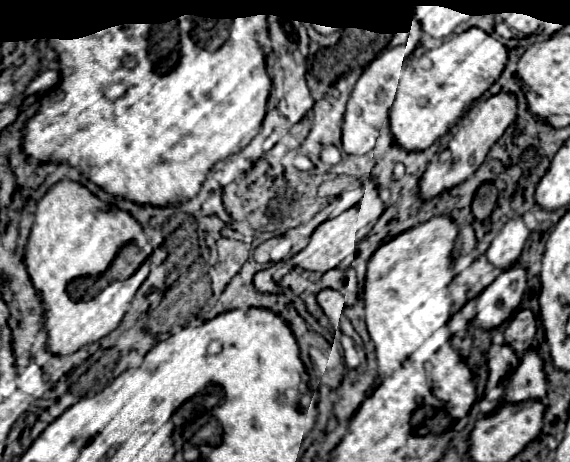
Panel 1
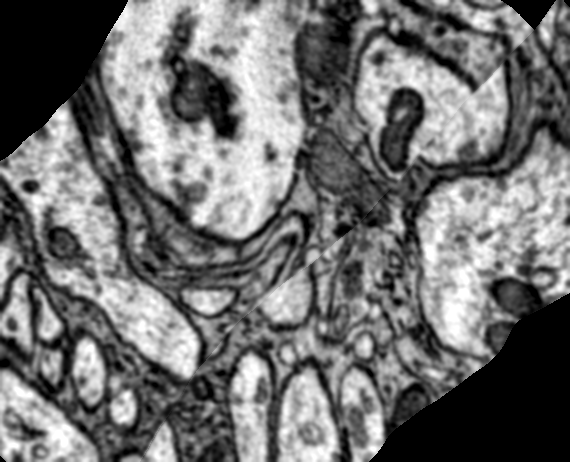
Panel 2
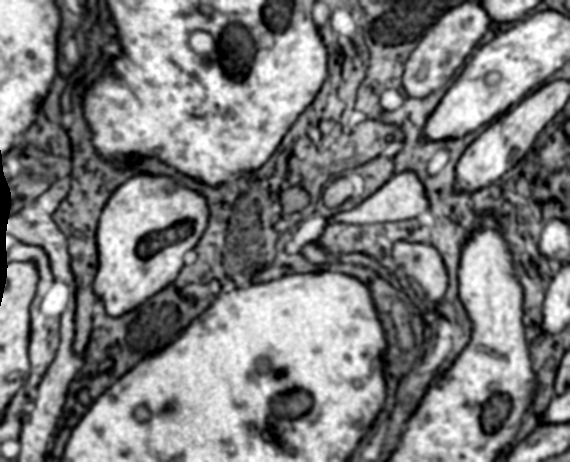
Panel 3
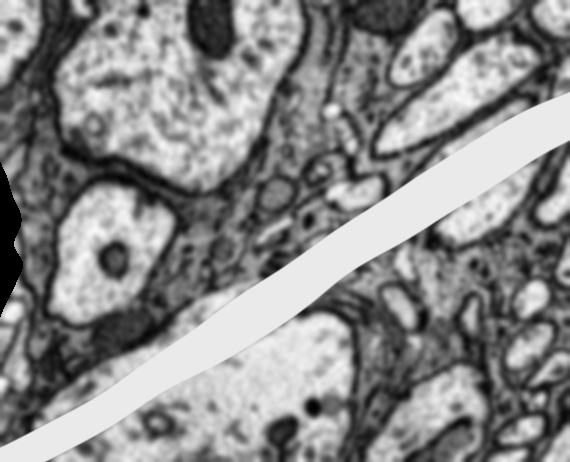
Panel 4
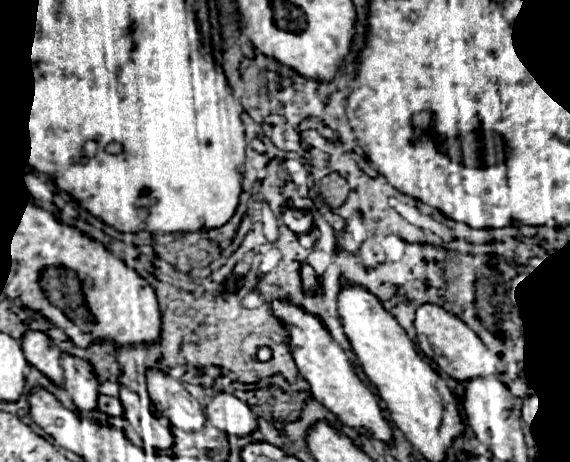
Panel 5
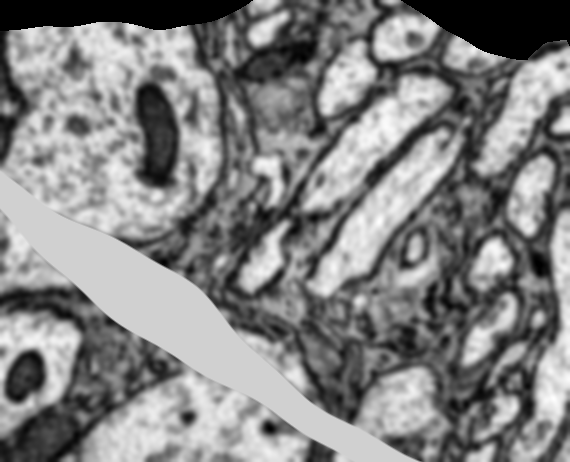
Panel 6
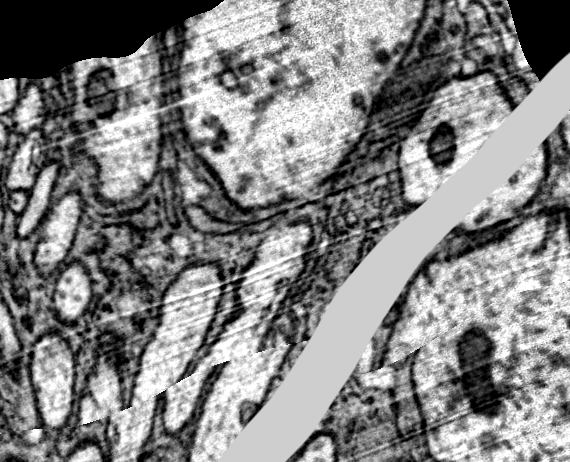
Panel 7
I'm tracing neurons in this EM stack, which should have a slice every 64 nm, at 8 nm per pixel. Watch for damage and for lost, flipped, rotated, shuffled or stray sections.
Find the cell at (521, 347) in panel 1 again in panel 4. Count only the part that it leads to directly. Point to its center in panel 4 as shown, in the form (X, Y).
(556, 368)

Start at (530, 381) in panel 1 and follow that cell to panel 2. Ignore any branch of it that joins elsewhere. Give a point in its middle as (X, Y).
(13, 321)

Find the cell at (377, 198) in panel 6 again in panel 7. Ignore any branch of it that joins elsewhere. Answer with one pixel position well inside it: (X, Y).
(188, 307)

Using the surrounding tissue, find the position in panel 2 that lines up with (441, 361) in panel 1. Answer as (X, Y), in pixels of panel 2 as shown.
(90, 295)

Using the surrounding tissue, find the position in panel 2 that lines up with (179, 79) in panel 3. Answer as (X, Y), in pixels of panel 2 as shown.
(532, 241)

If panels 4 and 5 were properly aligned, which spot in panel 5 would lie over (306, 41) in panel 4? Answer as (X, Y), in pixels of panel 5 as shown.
(464, 231)

